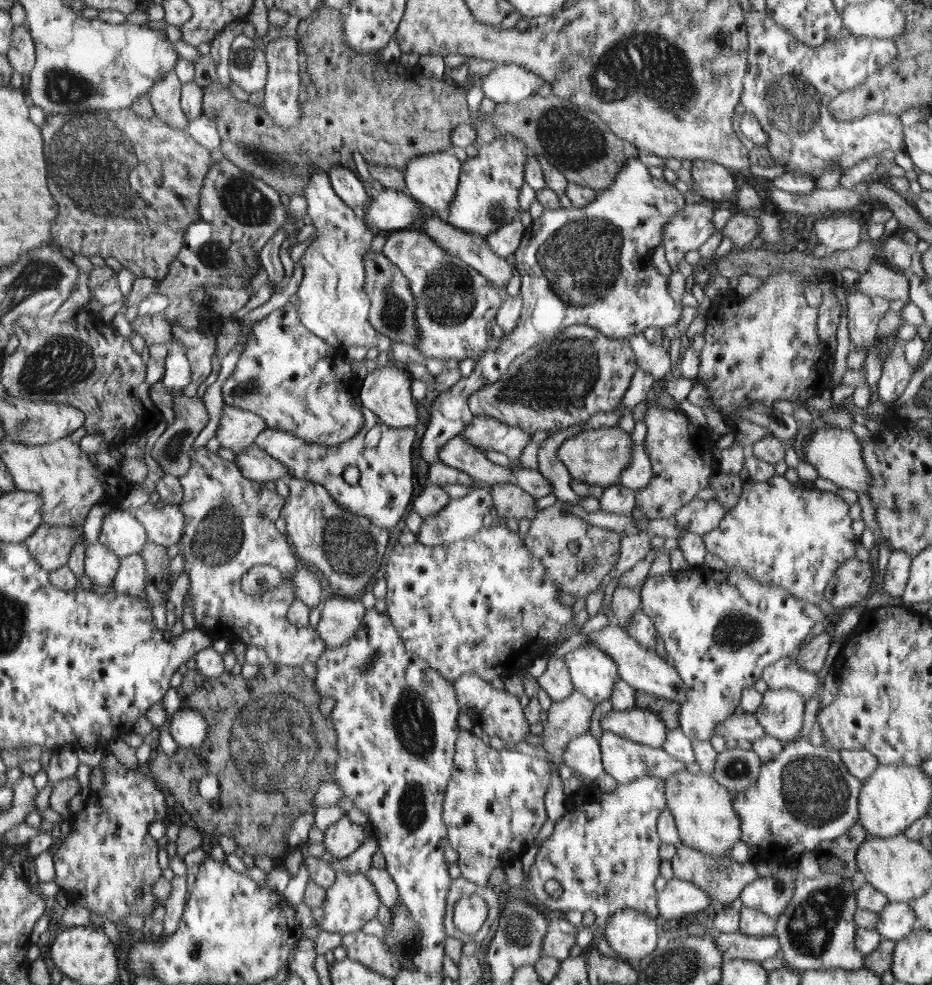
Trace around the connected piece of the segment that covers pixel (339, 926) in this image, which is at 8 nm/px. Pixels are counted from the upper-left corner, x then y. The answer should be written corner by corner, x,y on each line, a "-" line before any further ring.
337,872
336,880
330,888
326,888
324,901
324,919
318,926
322,931
337,932
343,936
359,933
360,928
378,914
380,898
370,879
361,872

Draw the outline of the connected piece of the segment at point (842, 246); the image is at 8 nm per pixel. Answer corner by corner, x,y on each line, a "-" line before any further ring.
829,214
816,219
814,232
819,244
827,246
829,252
854,248
860,240
860,226
858,214
845,215
835,218

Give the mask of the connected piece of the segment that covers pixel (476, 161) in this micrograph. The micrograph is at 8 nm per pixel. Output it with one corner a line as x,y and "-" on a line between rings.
499,135
494,142
482,144
478,155
467,158
459,178
458,190
445,220
468,234
487,236
516,220
518,192
524,184
528,150
522,140
512,135

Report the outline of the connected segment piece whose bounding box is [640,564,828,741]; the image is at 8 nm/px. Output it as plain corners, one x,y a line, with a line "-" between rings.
692,565
690,568
680,570
679,573
670,571
663,576
652,576
647,578
640,590
641,608
644,614
648,616
654,624
658,635
664,642
664,648
668,653
670,662
676,667
678,674
682,677
682,682
688,690
688,699
681,704
679,714
679,728
691,740
706,741
710,740
715,732
715,728
720,728
718,724
722,724
726,718
732,716
736,708
740,706
741,694
745,689
754,687
754,684
763,675
763,670
770,666
773,662
794,655
798,651
803,640
809,639
816,631
818,631
826,622
827,618
823,614
818,605
798,599
788,593
785,589
776,587
776,585
766,585
752,579
752,575
748,575
746,571
740,569
729,568
729,570
712,570
707,565

